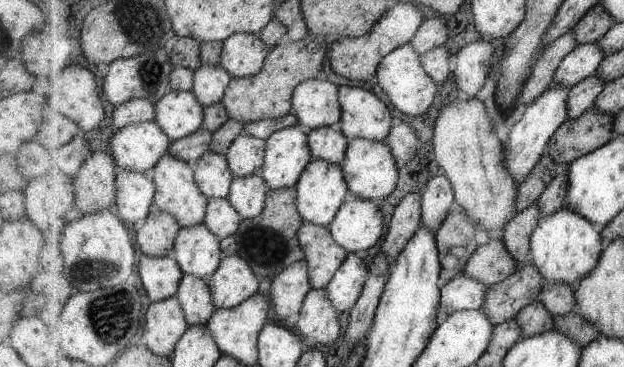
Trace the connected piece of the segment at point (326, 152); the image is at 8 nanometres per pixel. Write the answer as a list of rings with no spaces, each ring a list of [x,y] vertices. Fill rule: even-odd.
[[[339,123],[307,130],[309,143],[314,159],[322,159],[332,164],[341,165],[345,159],[349,141],[352,139],[342,132]]]

